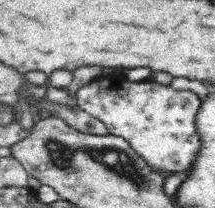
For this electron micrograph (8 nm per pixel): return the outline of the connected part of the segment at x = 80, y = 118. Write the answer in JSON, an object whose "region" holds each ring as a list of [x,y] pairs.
{"region":[[[21,86],[21,88],[17,90],[17,102],[21,100],[26,101],[29,106],[35,106],[39,112],[47,112],[51,117],[57,117],[63,120],[67,125],[70,125],[71,128],[78,132],[97,136],[109,134],[103,122],[87,114],[84,110],[69,108],[62,104],[55,104],[45,96],[31,98],[25,86]]]}

